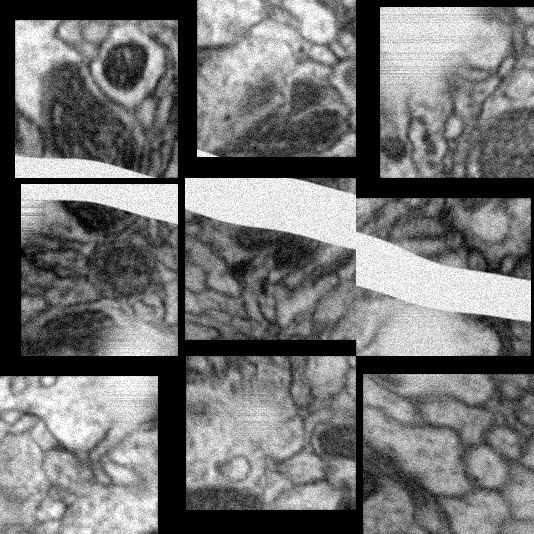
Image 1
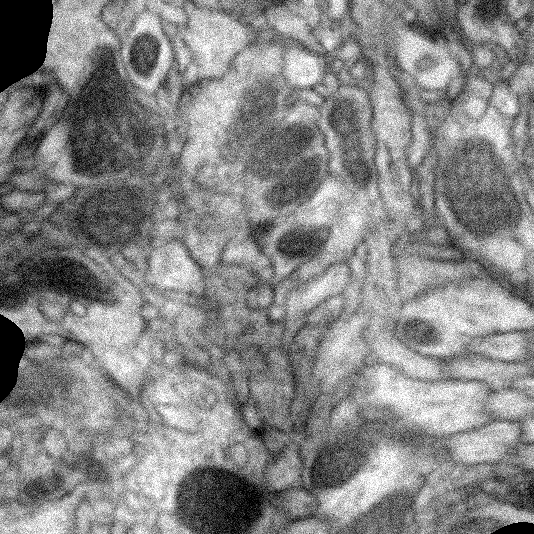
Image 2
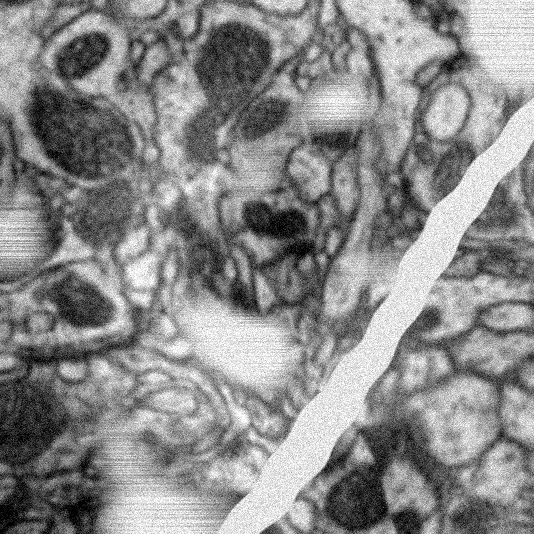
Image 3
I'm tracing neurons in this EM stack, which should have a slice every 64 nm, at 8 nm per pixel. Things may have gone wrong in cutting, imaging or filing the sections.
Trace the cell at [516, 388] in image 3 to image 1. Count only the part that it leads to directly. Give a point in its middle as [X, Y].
[484, 468]

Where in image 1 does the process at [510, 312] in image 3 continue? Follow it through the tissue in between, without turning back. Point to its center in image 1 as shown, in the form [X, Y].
[472, 386]

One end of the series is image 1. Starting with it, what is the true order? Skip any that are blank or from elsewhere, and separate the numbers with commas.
1, 2, 3

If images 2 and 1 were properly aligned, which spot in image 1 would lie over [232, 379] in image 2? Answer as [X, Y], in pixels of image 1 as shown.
[235, 391]

